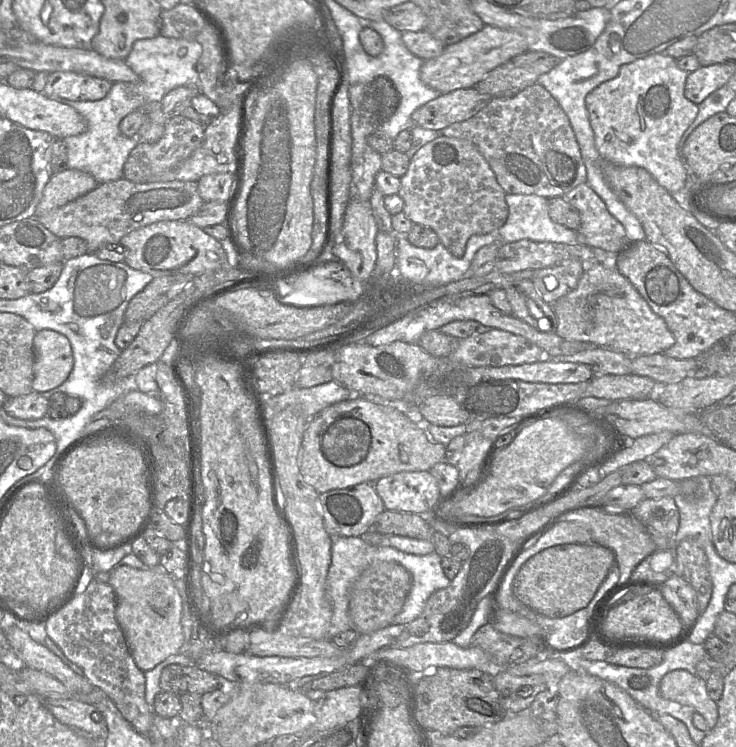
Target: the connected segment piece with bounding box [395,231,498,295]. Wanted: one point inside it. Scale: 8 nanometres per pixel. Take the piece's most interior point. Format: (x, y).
(424, 269)

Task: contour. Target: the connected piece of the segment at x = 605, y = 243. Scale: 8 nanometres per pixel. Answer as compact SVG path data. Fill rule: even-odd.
M587 183L578 185L562 198L580 214L578 244L600 248L611 254L619 254L629 246L625 228L609 213L603 200Z

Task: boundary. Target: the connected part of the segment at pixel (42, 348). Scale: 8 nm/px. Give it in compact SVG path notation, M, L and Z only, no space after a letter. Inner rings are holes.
M52 329L36 331L33 391L46 392L60 386L69 377L74 357L69 339Z

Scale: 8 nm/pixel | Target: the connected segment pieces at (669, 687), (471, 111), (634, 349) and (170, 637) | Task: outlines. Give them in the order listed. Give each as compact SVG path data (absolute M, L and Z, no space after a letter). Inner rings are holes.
M686 670L668 672L660 682L659 694L664 699L692 707L705 718L708 730L717 724L717 702L708 695L706 681L696 674Z
M475 87L441 94L416 109L411 118L415 125L429 130L442 130L453 123L463 122L480 112L492 99Z
M588 262L578 285L552 306L557 317L556 334L572 341L591 342L600 348L607 348L636 357L663 353L675 343L675 337L664 319L655 314L632 283L611 265Z
M117 565L110 571L108 582L116 595L116 620L130 654L143 672L153 669L169 656L184 651L180 594L172 576L161 565L150 568L140 570Z

